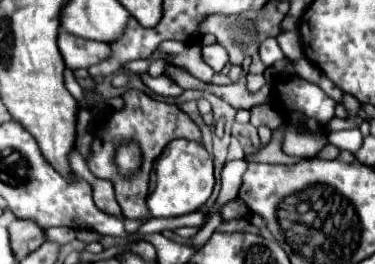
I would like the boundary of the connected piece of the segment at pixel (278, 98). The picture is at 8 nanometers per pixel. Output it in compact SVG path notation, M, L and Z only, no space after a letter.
M295 76L288 82L277 82L274 91L274 106L286 114L286 134L284 134L284 144L282 150L288 156L298 156L298 158L312 158L316 156L326 144L326 134L328 134L328 122L334 118L334 106L336 102L328 98L319 86L312 84L299 76Z

